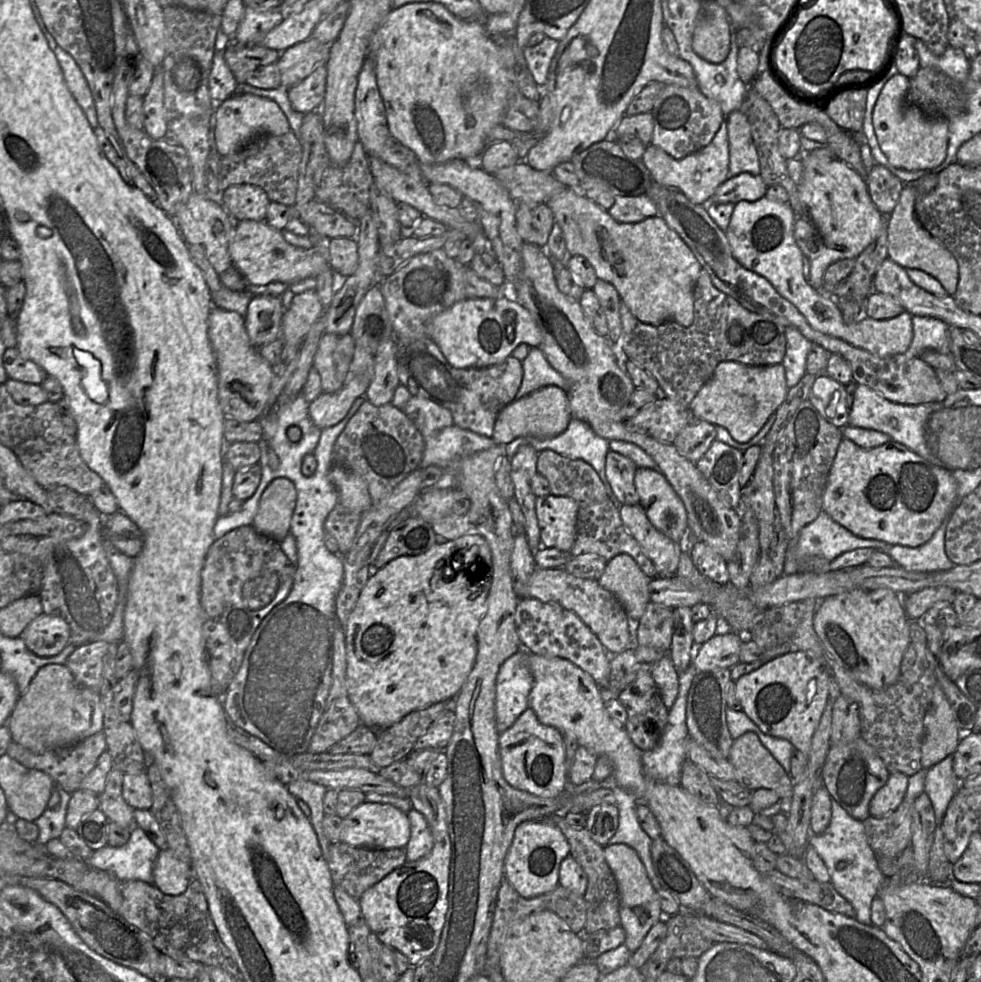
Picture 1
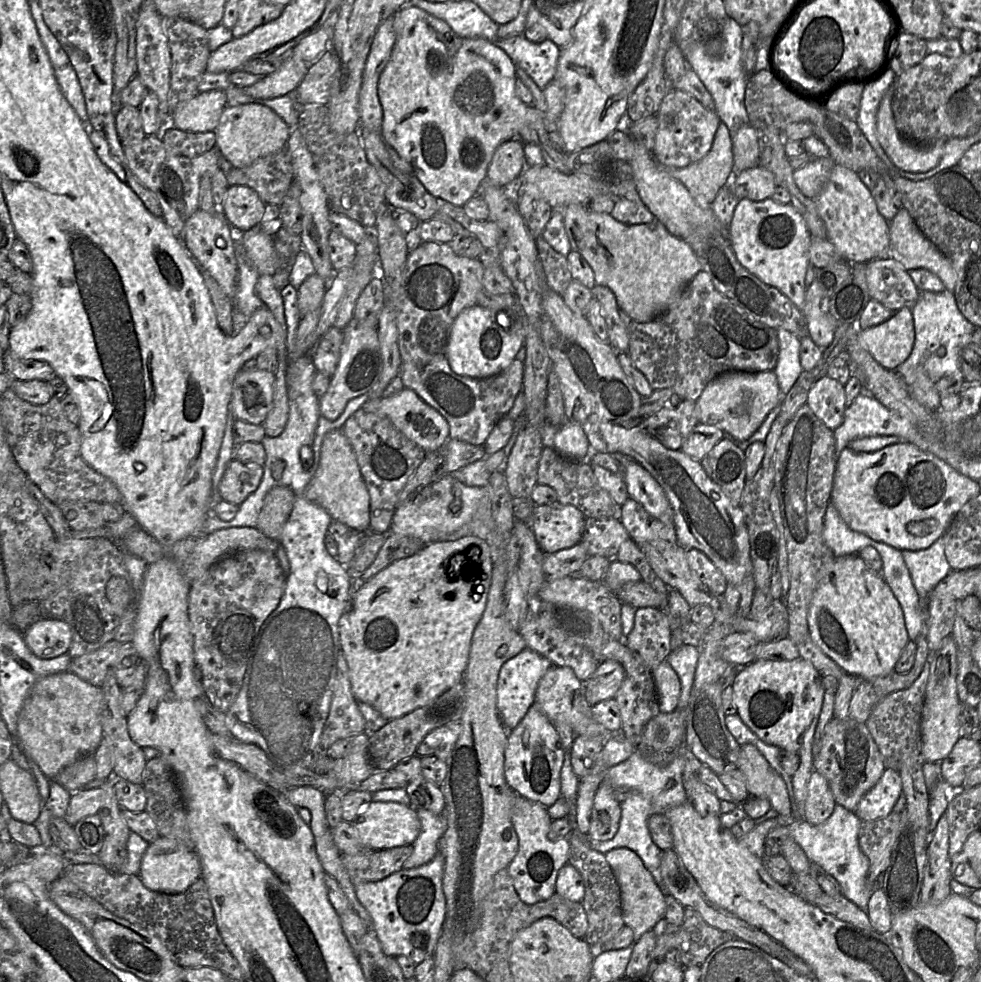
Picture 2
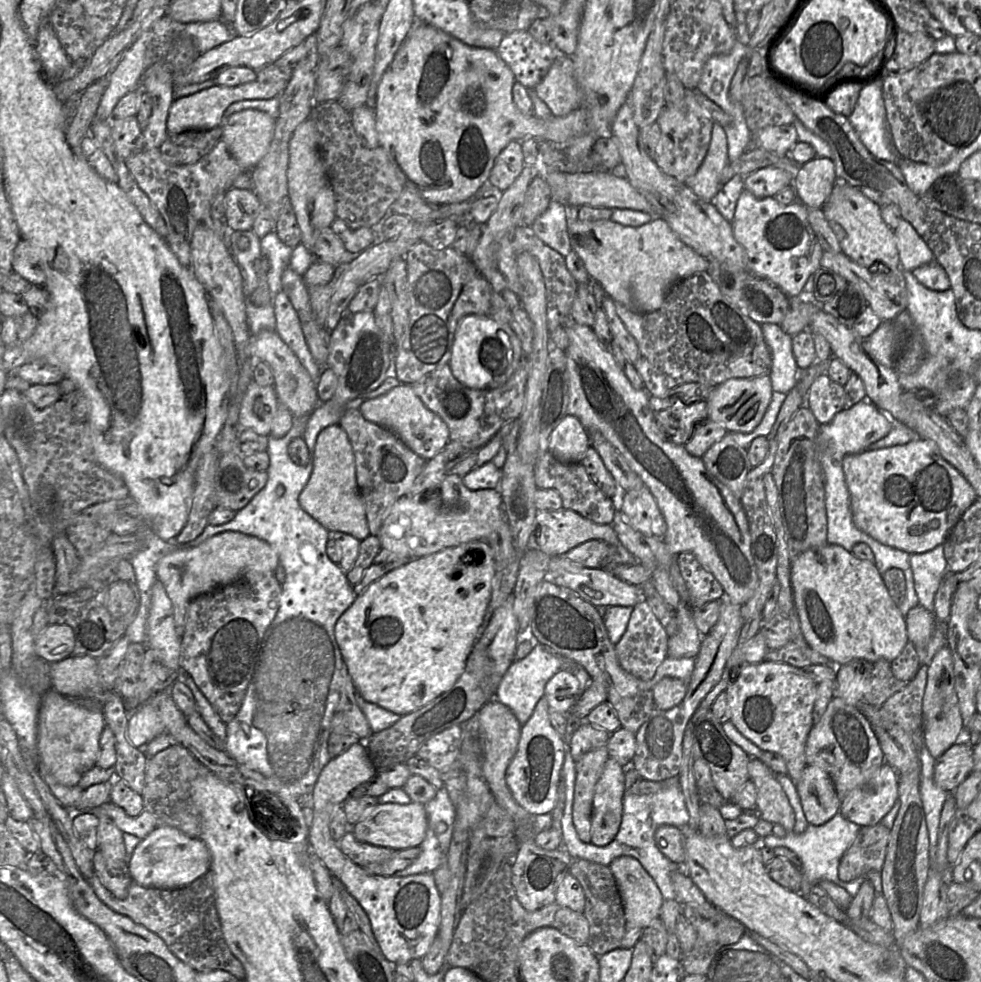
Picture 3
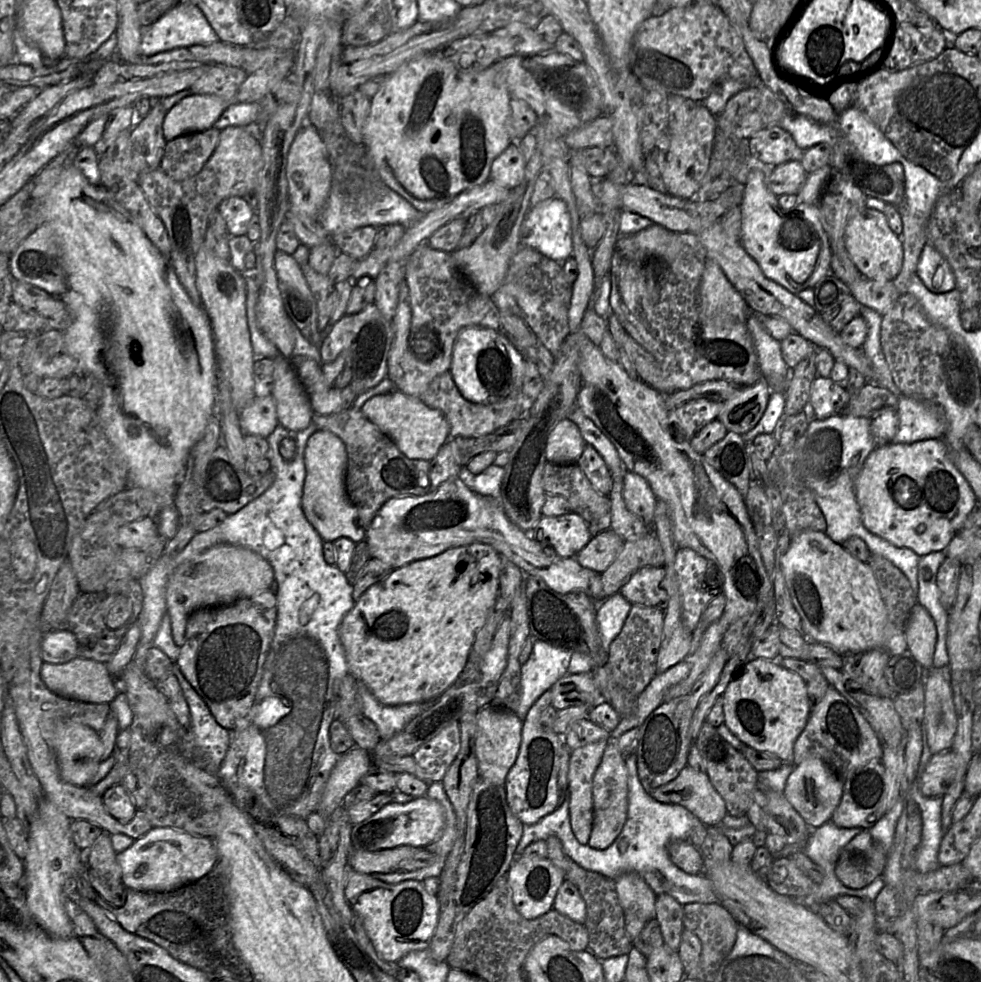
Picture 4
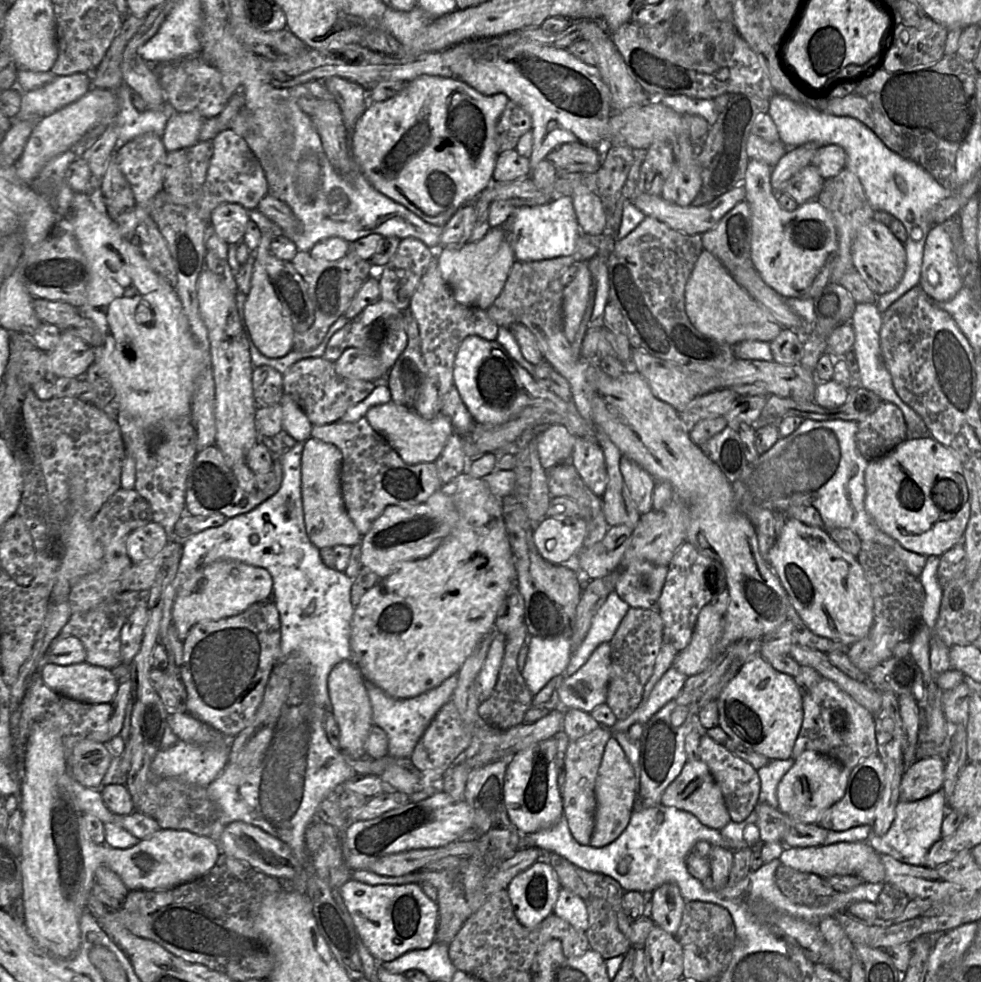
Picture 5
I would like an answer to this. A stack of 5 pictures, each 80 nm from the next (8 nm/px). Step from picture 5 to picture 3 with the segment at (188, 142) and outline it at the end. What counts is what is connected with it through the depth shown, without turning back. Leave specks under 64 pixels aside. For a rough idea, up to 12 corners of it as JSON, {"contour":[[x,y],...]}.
{"contour":[[288,82],[215,85],[175,100],[167,131],[221,126],[234,102],[279,96]]}

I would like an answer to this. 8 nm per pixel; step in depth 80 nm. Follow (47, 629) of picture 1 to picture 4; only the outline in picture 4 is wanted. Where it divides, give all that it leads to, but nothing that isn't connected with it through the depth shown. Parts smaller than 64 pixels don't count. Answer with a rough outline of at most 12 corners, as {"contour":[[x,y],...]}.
{"contour":[[64,629],[44,635],[44,662],[78,657],[76,636]]}

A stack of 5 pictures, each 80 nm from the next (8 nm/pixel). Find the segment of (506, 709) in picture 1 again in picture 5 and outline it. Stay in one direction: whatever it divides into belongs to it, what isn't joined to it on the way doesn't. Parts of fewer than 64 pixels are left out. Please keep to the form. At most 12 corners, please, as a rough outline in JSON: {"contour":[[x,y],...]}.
{"contour":[[569,636],[528,638],[522,677],[535,696],[570,662]]}

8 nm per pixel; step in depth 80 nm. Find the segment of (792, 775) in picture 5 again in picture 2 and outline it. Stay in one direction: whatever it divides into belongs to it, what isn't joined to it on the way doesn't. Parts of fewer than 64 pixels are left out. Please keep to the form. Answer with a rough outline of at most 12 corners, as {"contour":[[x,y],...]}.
{"contour":[[814,770],[804,819],[820,825],[836,804],[827,779]]}

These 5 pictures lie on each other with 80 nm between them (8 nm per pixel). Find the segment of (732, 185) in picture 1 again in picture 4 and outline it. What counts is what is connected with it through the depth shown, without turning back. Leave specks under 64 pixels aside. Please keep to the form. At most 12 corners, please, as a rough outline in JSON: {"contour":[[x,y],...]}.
{"contour":[[800,161],[770,168],[767,188],[797,195],[808,173]]}

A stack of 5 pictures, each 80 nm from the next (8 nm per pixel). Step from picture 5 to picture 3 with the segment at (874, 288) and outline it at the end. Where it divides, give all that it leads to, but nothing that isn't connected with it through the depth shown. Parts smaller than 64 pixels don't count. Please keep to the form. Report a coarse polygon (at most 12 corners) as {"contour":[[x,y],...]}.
{"contour":[[837,182],[821,209],[842,253],[901,268],[893,230],[859,188]]}

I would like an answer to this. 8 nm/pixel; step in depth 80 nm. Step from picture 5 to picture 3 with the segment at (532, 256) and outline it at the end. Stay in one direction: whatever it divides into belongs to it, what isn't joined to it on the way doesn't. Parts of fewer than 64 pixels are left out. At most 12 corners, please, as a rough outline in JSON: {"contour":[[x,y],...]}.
{"contour":[[552,199],[531,225],[546,245],[572,250],[567,207]]}

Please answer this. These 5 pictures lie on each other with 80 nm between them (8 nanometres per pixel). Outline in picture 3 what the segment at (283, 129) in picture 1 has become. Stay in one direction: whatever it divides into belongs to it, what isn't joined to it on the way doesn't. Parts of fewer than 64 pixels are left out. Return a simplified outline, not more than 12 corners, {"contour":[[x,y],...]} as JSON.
{"contour":[[246,109],[224,119],[222,138],[245,171],[268,152],[275,120]]}

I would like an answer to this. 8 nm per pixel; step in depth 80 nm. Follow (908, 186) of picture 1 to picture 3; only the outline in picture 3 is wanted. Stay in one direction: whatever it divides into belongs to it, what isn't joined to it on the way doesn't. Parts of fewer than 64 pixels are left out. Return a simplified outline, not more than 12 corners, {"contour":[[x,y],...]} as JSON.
{"contour":[[915,228],[893,230],[902,270],[936,261]]}

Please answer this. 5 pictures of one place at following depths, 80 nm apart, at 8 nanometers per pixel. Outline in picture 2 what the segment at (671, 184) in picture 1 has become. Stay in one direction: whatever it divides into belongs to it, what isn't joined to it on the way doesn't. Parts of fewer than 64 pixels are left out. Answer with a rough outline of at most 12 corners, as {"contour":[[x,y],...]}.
{"contour":[[720,122],[711,149],[684,168],[661,167],[699,205],[734,176],[732,140]]}

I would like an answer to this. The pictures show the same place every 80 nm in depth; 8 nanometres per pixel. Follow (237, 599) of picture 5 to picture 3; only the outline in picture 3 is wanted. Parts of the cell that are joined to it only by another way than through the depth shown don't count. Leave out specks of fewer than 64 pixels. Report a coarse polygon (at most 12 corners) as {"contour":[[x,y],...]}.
{"contour":[[235,531],[157,563],[181,640],[193,599],[275,573],[268,542]]}

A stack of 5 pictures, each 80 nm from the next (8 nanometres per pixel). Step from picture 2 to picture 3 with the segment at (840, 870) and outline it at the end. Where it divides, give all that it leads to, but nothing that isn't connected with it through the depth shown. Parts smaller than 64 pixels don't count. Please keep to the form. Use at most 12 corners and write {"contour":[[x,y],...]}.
{"contour":[[838,812],[801,834],[771,833],[760,845],[798,855],[800,894],[828,880],[854,898],[866,877],[844,882],[842,856],[861,826]]}

